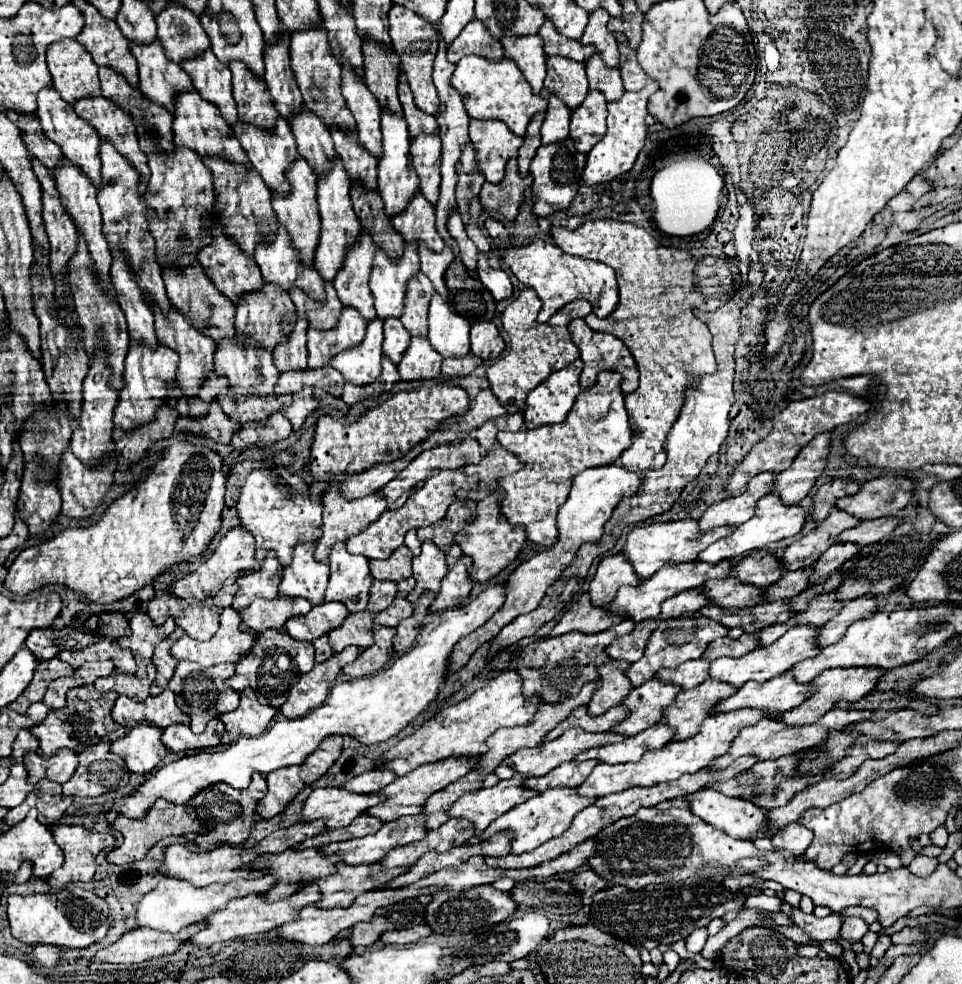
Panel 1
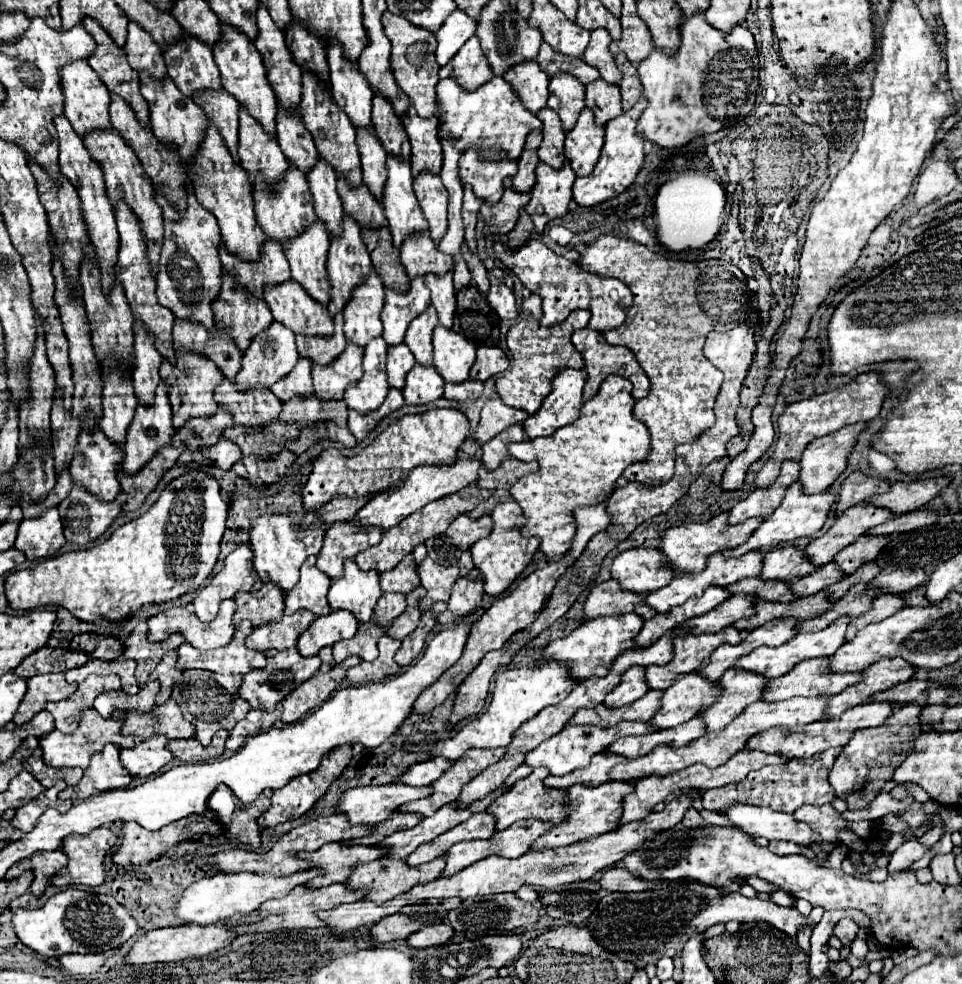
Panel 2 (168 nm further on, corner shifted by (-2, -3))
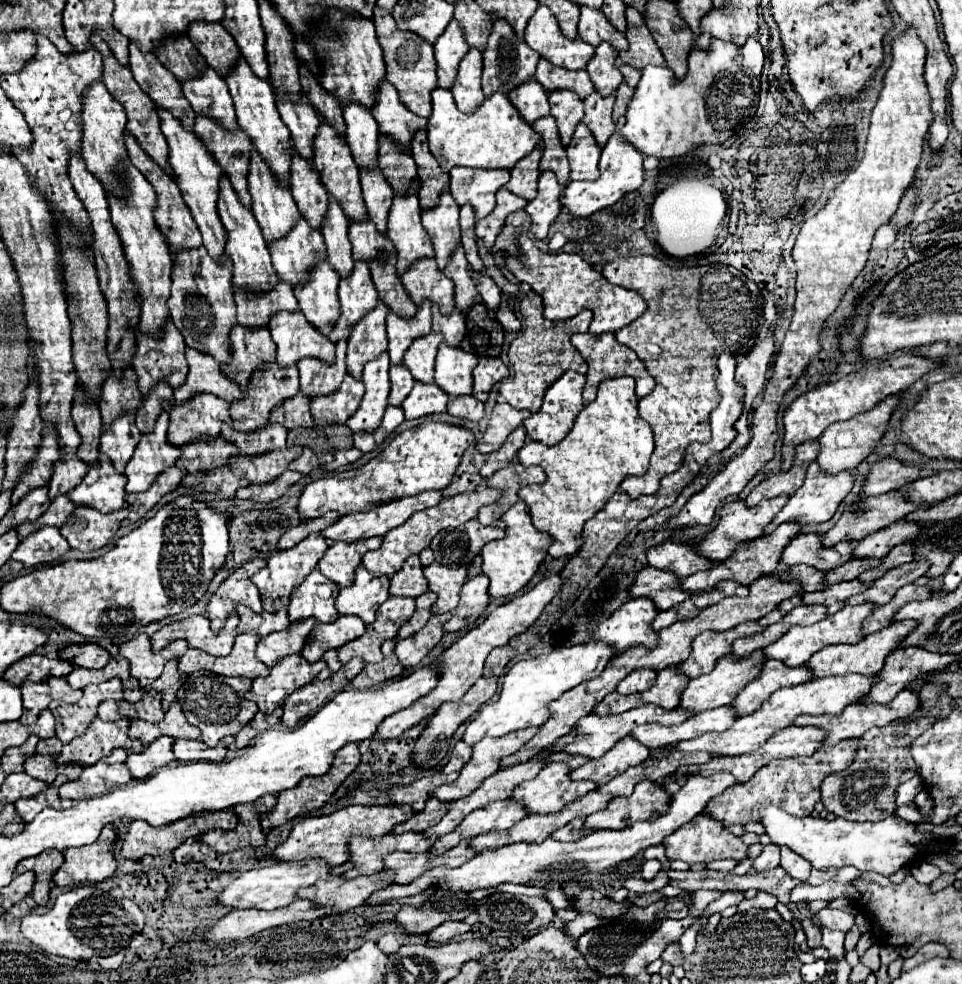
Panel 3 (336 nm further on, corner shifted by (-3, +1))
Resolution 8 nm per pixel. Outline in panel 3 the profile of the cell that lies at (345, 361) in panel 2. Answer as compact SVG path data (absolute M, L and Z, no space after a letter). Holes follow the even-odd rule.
M345 375L341 387L325 397L315 397L311 401L311 413L315 427L325 427L331 423L345 423L359 407L365 387L359 379Z

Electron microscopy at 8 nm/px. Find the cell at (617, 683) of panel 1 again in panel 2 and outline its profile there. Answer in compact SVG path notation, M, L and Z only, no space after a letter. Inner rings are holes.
M630 667L624 675L620 685L610 691L604 699L604 705L608 709L616 709L616 707L624 707L634 703L636 699L644 697L648 691L648 685L644 681L644 667Z

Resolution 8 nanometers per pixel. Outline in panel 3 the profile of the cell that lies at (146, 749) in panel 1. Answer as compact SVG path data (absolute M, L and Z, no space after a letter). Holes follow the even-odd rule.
M159 737L157 741L147 745L143 753L139 755L131 753L127 757L127 767L131 775L135 779L143 779L143 777L153 775L157 769L169 765L171 761L175 761L171 745L173 745L173 737Z

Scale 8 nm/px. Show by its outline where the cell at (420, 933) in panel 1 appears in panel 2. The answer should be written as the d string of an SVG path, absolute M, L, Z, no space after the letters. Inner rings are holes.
M440 923L440 925L424 927L416 933L412 933L404 943L406 943L406 947L412 947L412 949L426 949L432 945L444 945L452 935L454 935L452 927Z

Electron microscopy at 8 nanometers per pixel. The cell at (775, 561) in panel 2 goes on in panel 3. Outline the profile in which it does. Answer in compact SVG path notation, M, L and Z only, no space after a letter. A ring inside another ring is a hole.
M807 533L807 535L797 535L783 551L781 563L785 565L811 565L821 571L835 569L837 565L847 563L853 559L853 549L857 547L857 541L839 541L833 547L821 545L821 535L819 533Z

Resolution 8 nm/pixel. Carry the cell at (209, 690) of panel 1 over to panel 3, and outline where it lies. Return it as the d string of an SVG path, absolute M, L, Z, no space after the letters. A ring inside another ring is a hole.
M199 675L189 677L185 687L177 691L177 701L183 707L187 721L201 729L201 741L209 747L217 745L227 735L237 735L257 713L257 705L245 699L251 687L251 679L245 677L223 677L223 675Z

